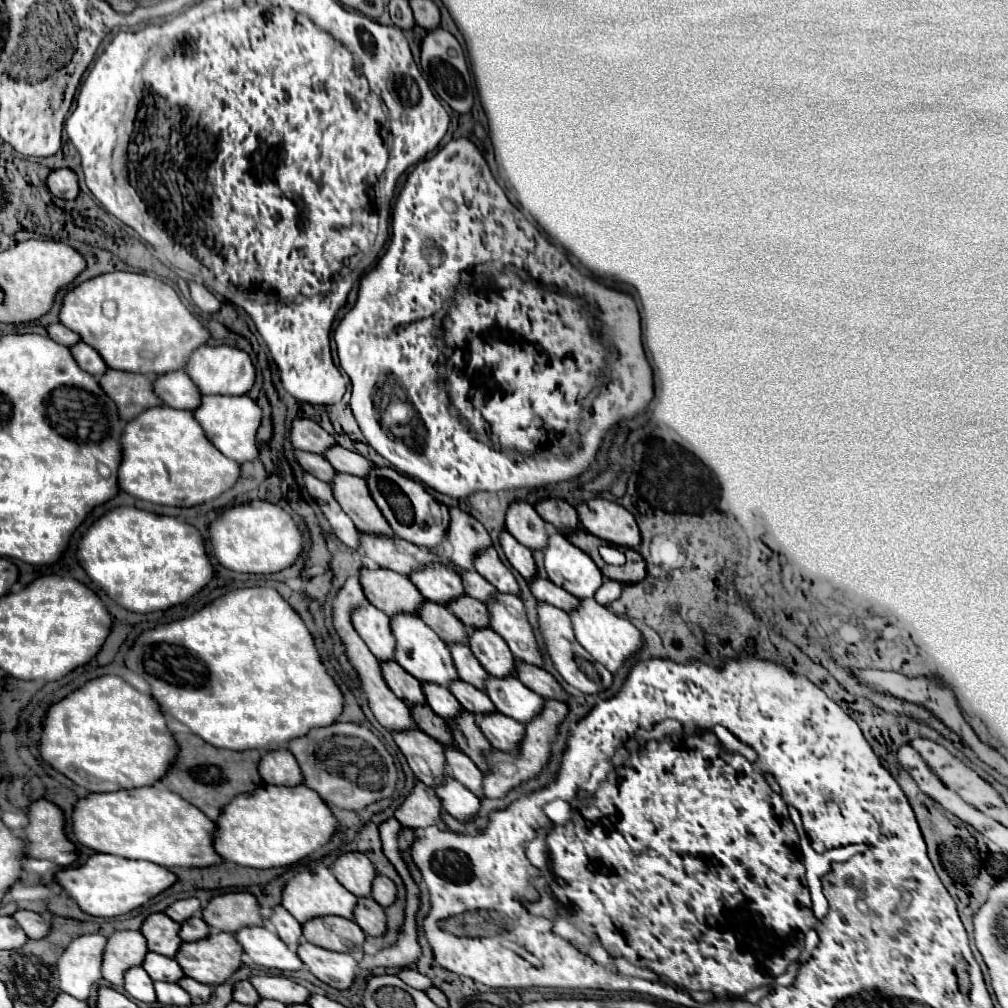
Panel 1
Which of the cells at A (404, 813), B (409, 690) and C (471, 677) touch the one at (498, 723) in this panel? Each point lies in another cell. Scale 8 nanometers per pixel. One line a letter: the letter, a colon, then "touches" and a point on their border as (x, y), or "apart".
A: apart
B: apart
C: apart

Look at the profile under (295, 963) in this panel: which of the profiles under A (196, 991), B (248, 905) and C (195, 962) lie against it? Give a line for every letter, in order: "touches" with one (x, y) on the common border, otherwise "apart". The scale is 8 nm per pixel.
A: apart
B: touches (249, 927)
C: touches (239, 942)

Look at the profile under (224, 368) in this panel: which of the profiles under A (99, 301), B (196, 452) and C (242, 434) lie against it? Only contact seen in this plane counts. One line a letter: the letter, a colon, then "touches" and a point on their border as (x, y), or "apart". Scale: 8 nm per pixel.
A: touches (192, 353)
B: apart
C: touches (225, 394)

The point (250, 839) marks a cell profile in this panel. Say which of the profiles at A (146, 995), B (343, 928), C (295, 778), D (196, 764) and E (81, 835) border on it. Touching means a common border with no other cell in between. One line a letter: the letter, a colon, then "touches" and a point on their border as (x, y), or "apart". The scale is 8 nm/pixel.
A: apart
B: apart
C: touches (283, 785)
D: touches (235, 797)
E: touches (214, 842)

